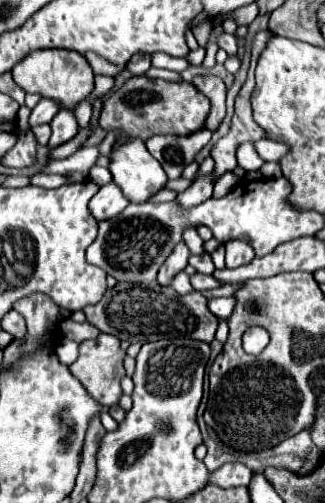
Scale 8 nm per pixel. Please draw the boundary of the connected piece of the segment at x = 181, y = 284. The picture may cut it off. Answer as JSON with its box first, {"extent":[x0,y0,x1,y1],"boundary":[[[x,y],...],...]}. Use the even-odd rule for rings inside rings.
{"extent":[171,272,193,294],"boundary":[[[179,272],[179,276],[175,276],[175,282],[171,284],[171,288],[175,288],[175,292],[177,294],[189,294],[189,292],[193,292],[193,286],[191,286],[191,282],[189,282],[189,276],[185,274],[185,272]]]}

